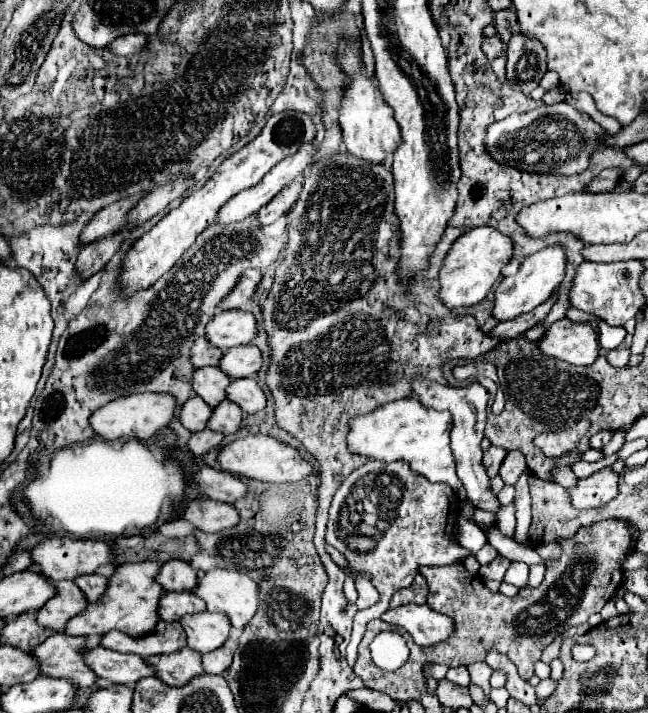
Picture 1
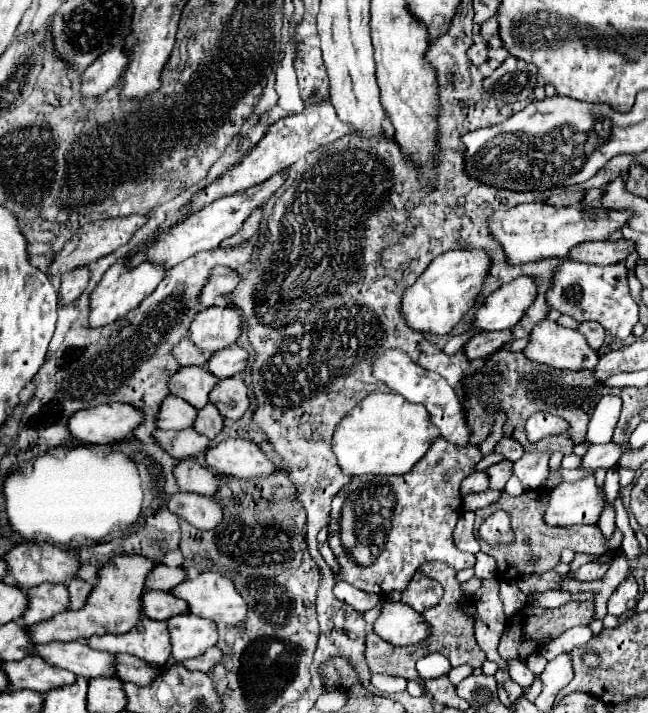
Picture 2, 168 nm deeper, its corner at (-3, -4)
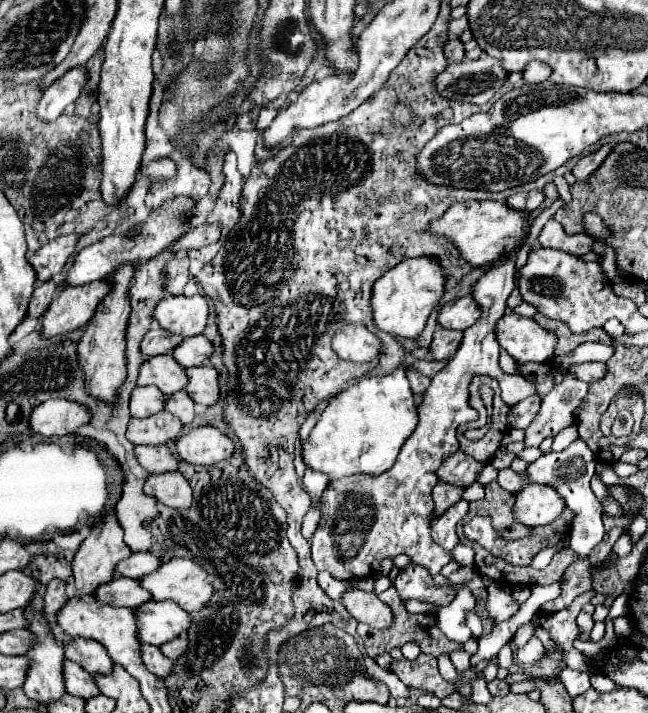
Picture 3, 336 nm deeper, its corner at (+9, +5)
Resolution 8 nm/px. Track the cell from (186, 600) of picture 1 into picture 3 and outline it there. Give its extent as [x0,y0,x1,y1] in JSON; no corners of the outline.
[96,576,152,608]

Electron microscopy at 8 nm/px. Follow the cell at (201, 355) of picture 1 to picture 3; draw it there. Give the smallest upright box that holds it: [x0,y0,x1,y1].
[140,324,182,358]

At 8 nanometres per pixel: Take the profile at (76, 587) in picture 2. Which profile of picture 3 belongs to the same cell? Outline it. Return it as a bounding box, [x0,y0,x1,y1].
[44,580,68,624]

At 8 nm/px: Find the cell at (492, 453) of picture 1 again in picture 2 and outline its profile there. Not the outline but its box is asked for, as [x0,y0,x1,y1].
[460,471,488,497]

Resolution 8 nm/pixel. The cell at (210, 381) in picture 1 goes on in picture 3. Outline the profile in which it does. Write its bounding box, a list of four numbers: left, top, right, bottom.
[138,354,188,396]

